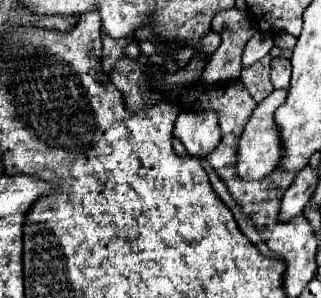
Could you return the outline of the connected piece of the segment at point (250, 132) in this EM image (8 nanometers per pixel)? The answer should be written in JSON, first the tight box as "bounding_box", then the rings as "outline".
{"bounding_box":[237,90,287,180],"outline":[[[273,90],[265,100],[261,100],[255,108],[255,114],[251,114],[251,120],[247,120],[243,134],[239,138],[239,146],[237,146],[237,176],[241,180],[263,180],[267,178],[275,166],[279,164],[281,158],[281,140],[273,122],[273,114],[275,110],[283,104],[287,96],[287,90]]]}

